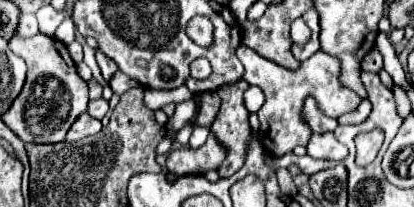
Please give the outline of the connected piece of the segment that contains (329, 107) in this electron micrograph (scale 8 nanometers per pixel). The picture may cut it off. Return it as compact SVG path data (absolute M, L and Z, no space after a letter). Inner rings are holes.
M244 44L238 46L236 56L244 64L242 78L250 86L260 86L260 90L266 96L266 102L258 112L258 118L260 118L258 138L260 138L262 146L274 156L282 156L286 152L292 152L296 146L308 144L312 134L306 128L306 124L302 122L302 104L308 96L316 98L318 108L330 118L340 118L342 114L356 110L356 106L360 104L360 98L350 88L342 86L342 82L340 82L340 60L322 50L318 50L306 62L302 62L302 66L298 70L286 70L286 68L278 66L276 62L262 58L260 54L256 54L254 50L250 50Z

